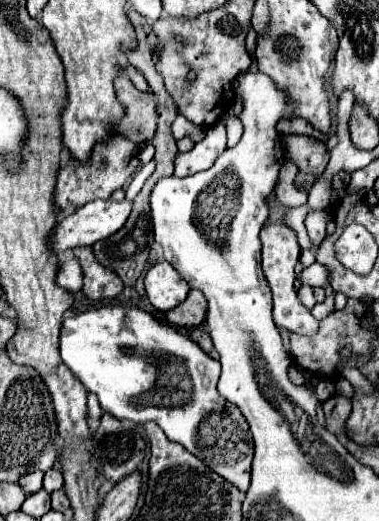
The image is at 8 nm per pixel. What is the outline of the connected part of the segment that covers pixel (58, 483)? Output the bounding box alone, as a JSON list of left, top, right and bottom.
[44,470,64,494]

